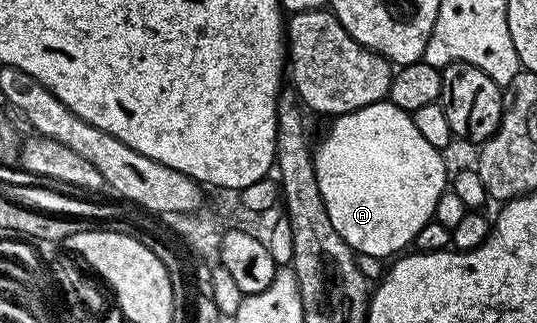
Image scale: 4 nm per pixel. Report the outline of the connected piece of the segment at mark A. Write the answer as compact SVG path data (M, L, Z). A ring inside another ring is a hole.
M388 99L371 103L359 111L334 116L332 121L333 126L326 131L321 146L316 146L313 158L327 215L331 215L335 231L339 231L358 254L392 258L413 245L413 237L431 220L441 194L446 192L447 175L445 179L442 150L431 147L415 127L412 116L392 105Z

